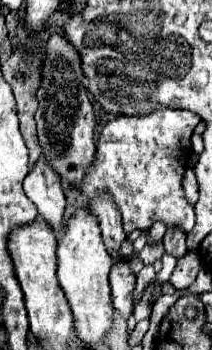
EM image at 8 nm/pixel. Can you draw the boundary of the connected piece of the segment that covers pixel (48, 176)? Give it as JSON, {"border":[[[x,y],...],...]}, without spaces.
{"border":[[[41,158],[35,168],[25,178],[25,192],[29,200],[37,206],[41,218],[51,228],[63,228],[63,212],[65,212],[65,194],[61,190],[61,182],[57,174],[45,164]]]}

